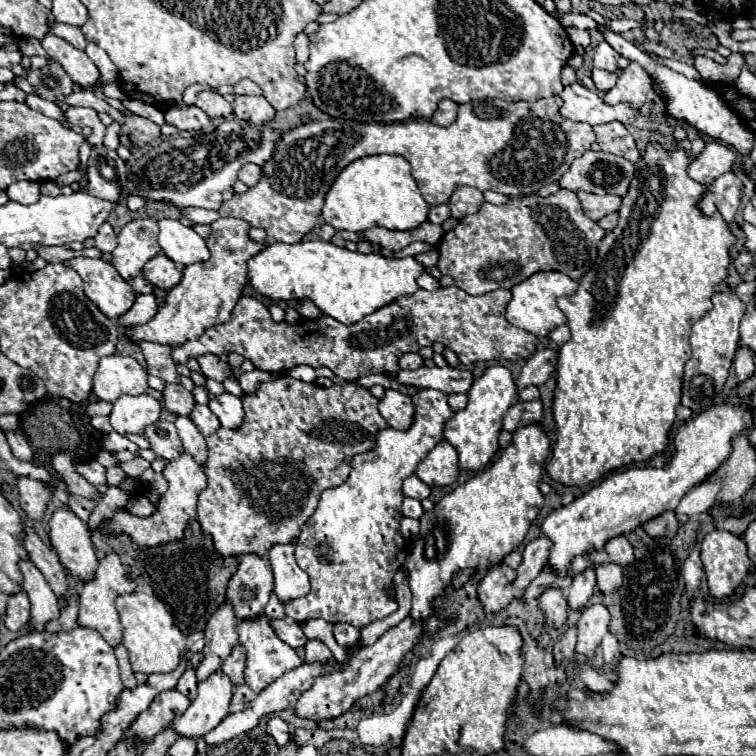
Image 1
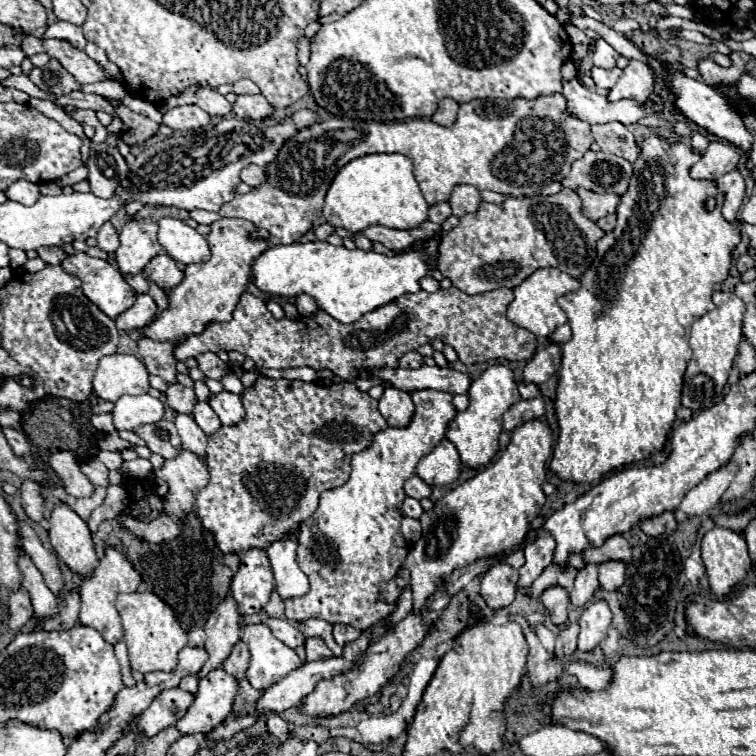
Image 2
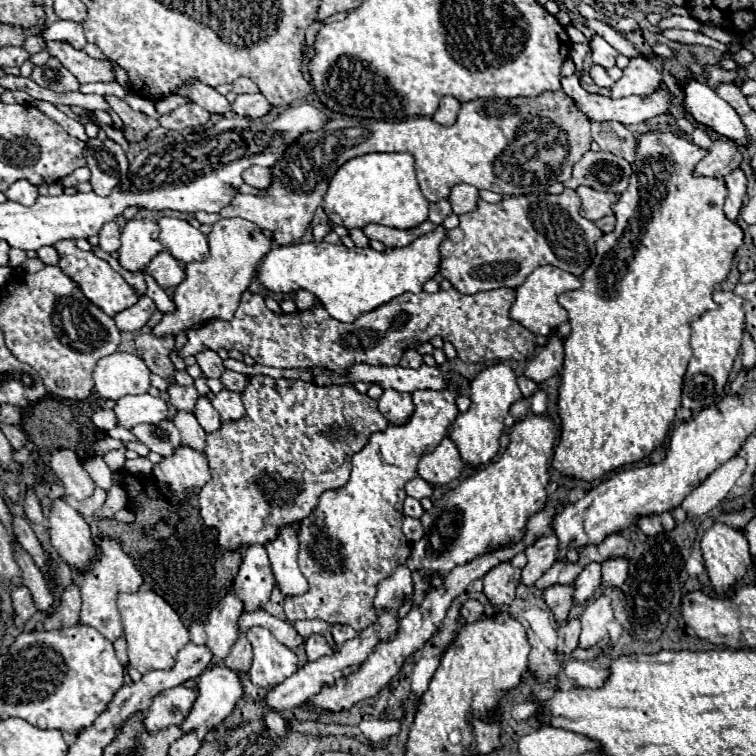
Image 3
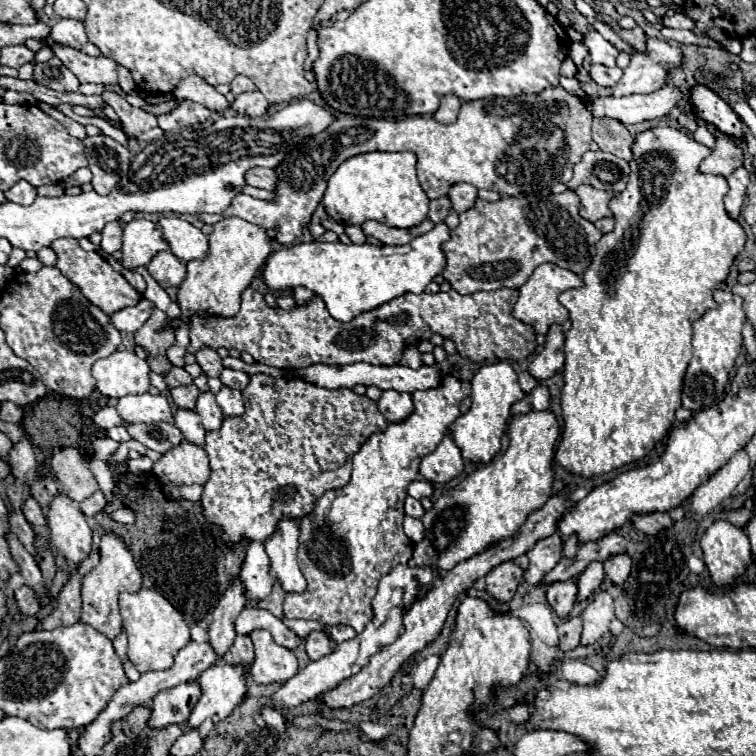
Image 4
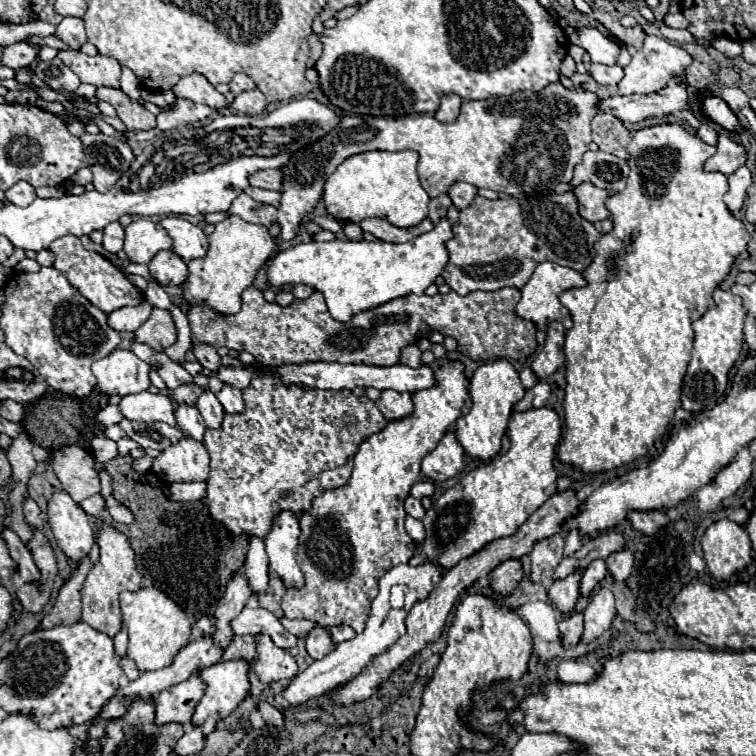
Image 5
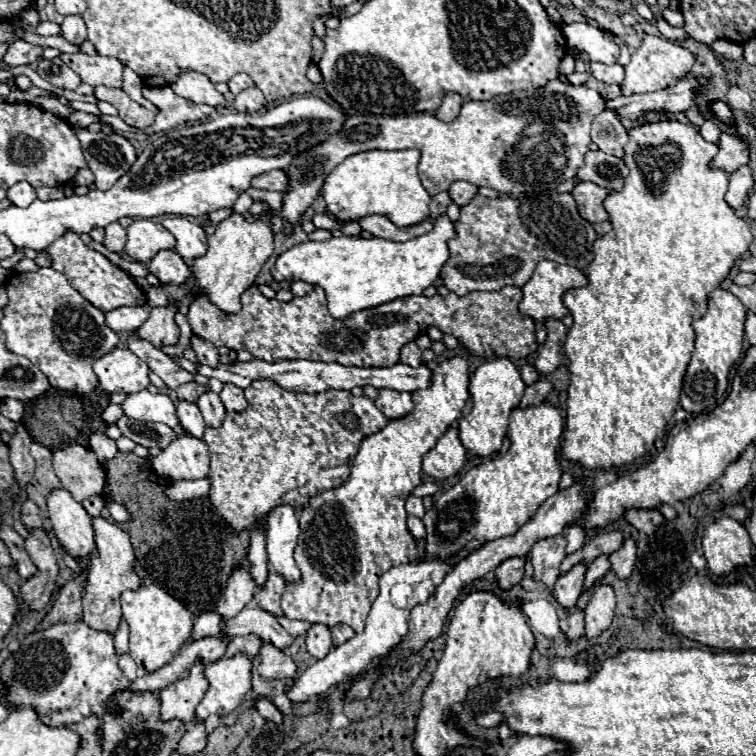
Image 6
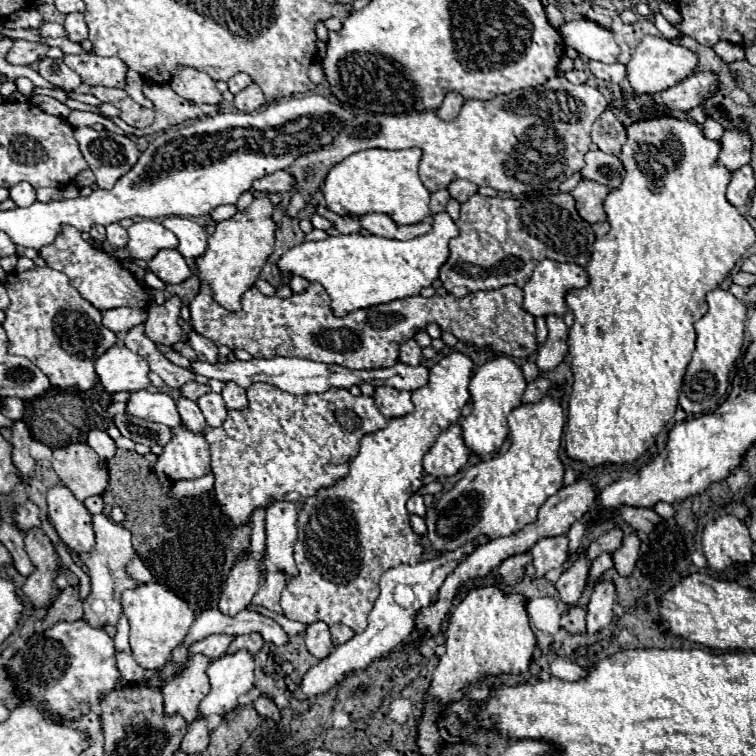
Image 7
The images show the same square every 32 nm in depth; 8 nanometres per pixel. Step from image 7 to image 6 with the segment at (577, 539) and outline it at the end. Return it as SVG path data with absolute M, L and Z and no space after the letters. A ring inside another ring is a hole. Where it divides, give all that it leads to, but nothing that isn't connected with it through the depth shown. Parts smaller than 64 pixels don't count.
M574 524L572 528L568 528L568 534L566 534L566 540L568 540L568 544L566 544L566 554L572 554L572 552L580 550L582 544L584 544L584 538L586 538L584 530L582 530L582 528L576 528L576 524Z

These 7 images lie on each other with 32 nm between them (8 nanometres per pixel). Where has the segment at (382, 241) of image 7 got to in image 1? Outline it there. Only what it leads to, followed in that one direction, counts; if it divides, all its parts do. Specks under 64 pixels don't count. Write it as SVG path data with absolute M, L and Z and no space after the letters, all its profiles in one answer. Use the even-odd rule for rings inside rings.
M308 240L298 244L268 244L248 260L248 282L270 300L312 300L322 314L342 324L356 324L364 316L388 306L400 296L418 290L416 278L424 272L412 256L386 258L382 254L360 254L334 246L324 240Z

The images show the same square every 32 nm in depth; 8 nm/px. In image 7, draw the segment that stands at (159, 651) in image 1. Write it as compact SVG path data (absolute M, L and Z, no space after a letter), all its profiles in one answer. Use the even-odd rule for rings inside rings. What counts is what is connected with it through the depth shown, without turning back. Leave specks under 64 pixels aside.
M140 584L134 590L122 594L122 612L130 624L130 650L134 660L144 670L158 670L170 658L172 652L182 644L188 628L194 622L194 612L174 592L168 592L162 584Z

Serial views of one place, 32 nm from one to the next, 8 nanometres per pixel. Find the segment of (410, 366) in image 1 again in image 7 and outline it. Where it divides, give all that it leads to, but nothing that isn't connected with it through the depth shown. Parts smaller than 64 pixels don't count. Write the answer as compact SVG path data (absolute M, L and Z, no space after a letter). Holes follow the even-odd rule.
M408 340L406 344L400 346L400 362L410 364L410 366L422 364L422 350L414 340Z

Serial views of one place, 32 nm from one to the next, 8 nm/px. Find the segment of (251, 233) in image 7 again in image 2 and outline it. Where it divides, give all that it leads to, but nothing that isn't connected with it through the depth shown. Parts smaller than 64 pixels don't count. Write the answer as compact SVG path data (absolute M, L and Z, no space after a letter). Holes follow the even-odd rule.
M220 218L212 224L212 232L208 234L208 246L210 246L210 260L188 264L184 268L184 280L168 294L168 308L160 310L158 316L138 328L138 336L146 336L158 342L182 342L190 336L200 334L206 326L214 322L228 322L232 320L232 312L250 282L250 266L264 248L268 248L266 240L254 240L250 232L256 230L254 224L248 224L248 220L242 218Z

